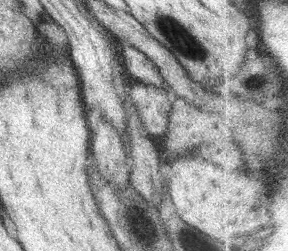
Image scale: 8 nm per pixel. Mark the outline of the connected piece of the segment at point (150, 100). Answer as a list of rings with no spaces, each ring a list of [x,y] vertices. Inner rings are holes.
[[[131,80],[127,94],[145,131],[152,136],[166,135],[173,101],[170,91]]]

